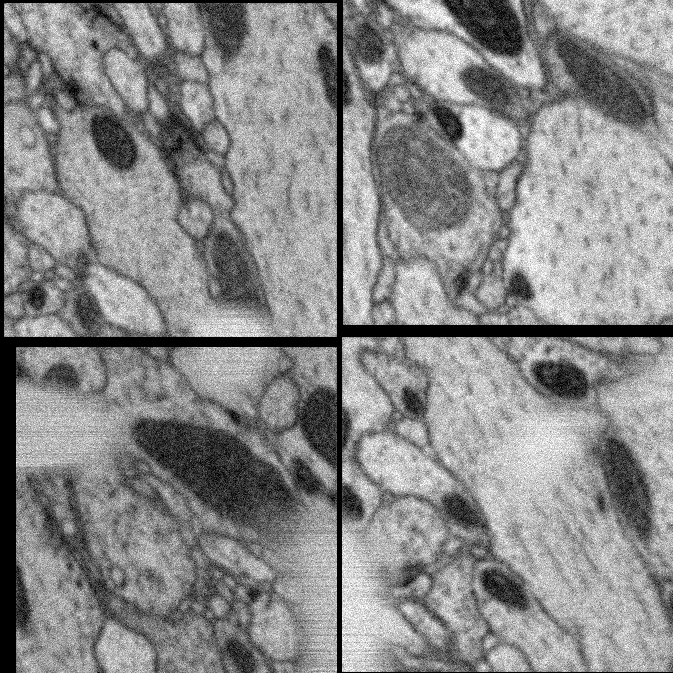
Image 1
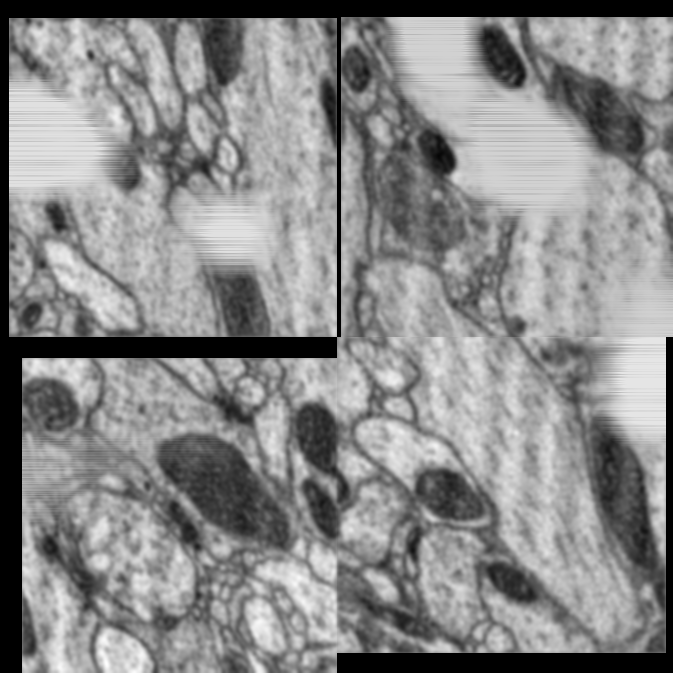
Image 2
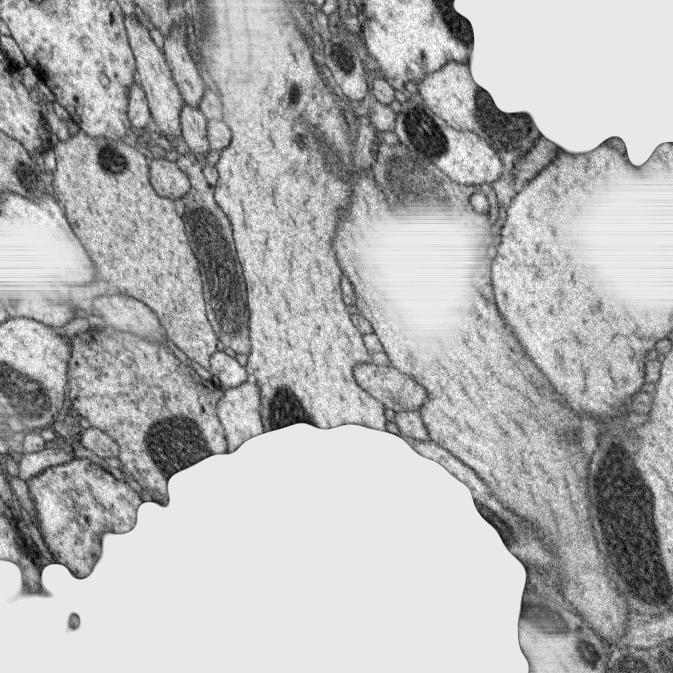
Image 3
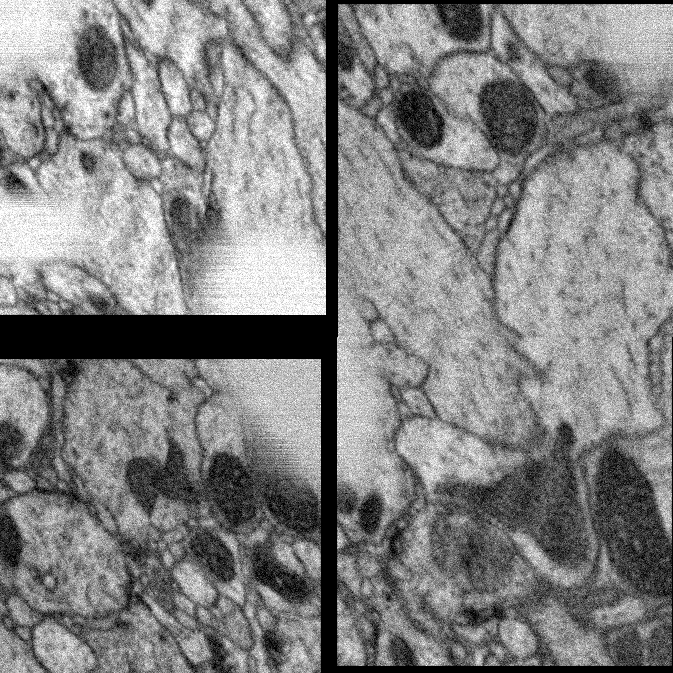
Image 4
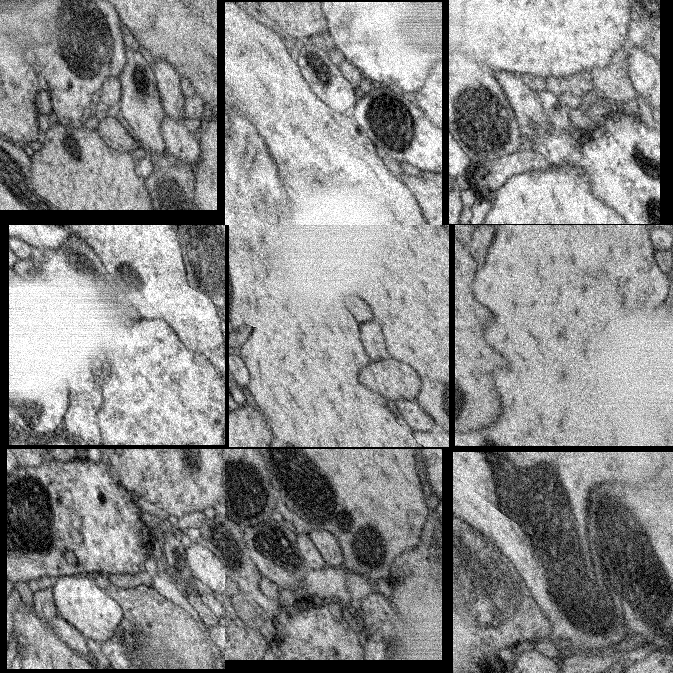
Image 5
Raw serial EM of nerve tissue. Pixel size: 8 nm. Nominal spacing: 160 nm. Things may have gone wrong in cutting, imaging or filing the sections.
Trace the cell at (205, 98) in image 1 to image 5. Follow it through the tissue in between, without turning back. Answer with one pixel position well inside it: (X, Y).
(180, 143)

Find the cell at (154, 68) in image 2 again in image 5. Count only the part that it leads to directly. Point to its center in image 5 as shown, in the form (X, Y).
(141, 106)

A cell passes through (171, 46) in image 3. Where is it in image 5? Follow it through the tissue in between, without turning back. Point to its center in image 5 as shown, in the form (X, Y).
(168, 80)

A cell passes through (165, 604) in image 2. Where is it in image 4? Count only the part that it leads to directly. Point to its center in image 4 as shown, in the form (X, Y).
(39, 532)

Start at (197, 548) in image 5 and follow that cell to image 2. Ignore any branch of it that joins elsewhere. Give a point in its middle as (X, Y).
(267, 631)

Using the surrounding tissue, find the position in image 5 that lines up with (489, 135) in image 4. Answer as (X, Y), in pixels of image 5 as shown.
(460, 139)

